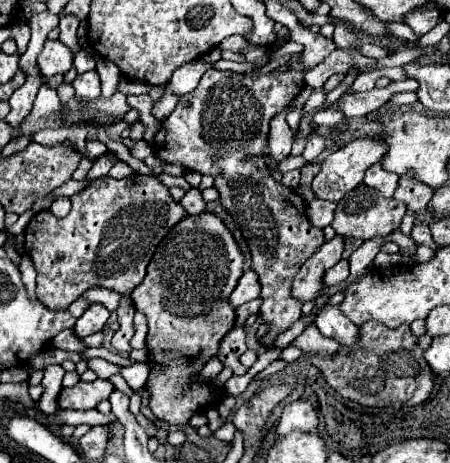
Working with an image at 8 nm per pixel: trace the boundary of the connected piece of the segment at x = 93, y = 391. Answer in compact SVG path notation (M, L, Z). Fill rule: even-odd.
M96 379L94 383L78 381L70 389L58 393L60 409L94 409L102 399L108 399L114 391L114 385L106 379Z

